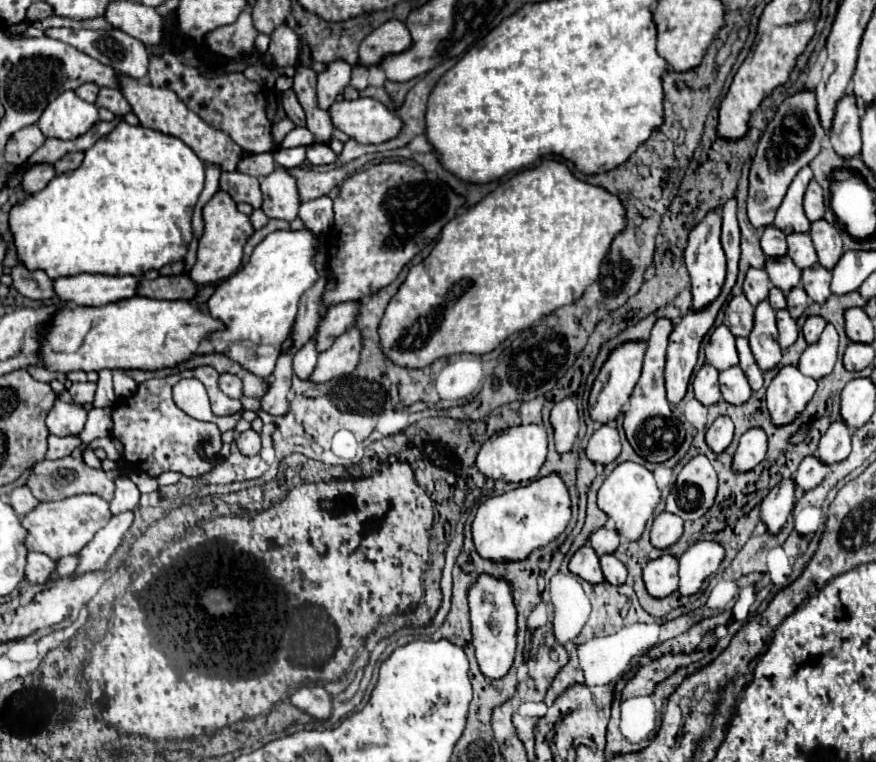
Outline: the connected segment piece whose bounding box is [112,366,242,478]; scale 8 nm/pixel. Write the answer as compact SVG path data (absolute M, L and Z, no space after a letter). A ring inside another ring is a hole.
M210 366L184 370L184 372L178 372L172 376L166 376L166 378L144 380L142 384L138 384L136 394L132 394L130 398L120 400L112 406L112 422L114 422L112 436L124 446L122 460L130 470L146 472L152 478L160 476L162 472L178 472L182 476L196 478L196 476L208 474L208 470L212 470L212 466L218 466L220 462L224 462L224 458L220 456L222 432L218 430L218 426L212 422L198 422L198 420L190 418L188 414L184 414L174 404L172 386L182 378L196 378L206 386L214 414L228 416L228 414L242 410L240 400L228 398L218 388L218 372ZM198 440L208 440L208 444L204 446L206 458L202 458L202 454L196 452Z

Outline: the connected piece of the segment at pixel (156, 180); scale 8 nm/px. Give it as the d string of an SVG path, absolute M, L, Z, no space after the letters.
M120 122L108 136L86 150L80 168L56 176L36 194L16 202L8 214L20 264L28 270L46 270L48 278L76 274L140 276L178 262L192 240L192 208L204 188L204 162L182 140L158 130Z

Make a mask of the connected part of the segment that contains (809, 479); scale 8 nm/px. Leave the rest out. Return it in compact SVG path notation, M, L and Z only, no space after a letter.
M814 456L804 458L802 464L798 466L798 472L796 472L796 478L794 478L796 488L800 488L804 492L814 490L822 482L826 472L828 472L828 466L822 464L820 460L816 460Z

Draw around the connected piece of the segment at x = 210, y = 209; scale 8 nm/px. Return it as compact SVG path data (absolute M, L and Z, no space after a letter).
M218 190L212 196L212 200L204 206L202 218L204 218L204 232L202 232L200 242L198 242L198 258L196 258L196 264L190 270L190 278L198 286L216 284L216 282L226 280L232 274L236 274L238 268L240 268L240 264L242 264L242 248L244 248L244 242L254 232L248 216L246 214L240 214L236 210L236 202L228 196L228 192L222 192L222 190Z

